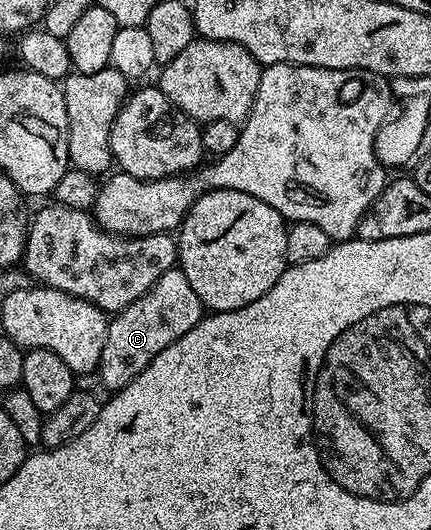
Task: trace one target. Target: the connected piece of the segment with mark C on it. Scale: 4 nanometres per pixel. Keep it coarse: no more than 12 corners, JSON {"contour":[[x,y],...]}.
{"contour":[[176,266],[110,317],[97,369],[129,386],[205,309]]}

